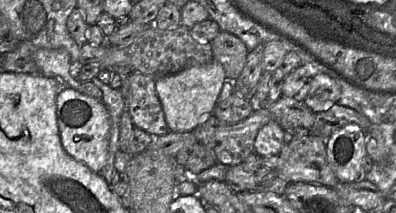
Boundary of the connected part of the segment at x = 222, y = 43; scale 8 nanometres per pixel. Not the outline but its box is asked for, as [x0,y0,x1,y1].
[209,30,249,80]

